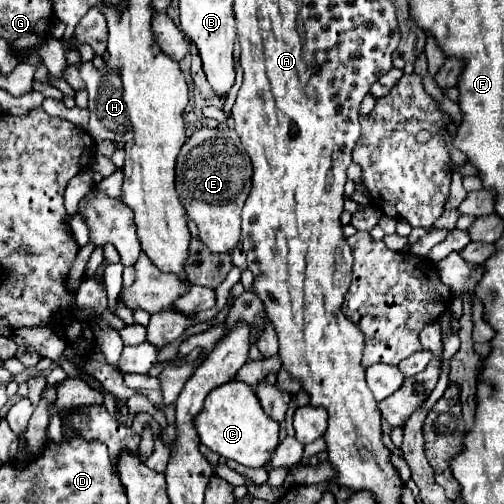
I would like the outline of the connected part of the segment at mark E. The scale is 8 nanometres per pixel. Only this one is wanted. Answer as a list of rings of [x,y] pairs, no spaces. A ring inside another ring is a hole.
[[[202,127],[180,149],[176,191],[198,225],[202,243],[214,253],[230,253],[240,241],[240,211],[252,185],[252,163],[234,127]]]

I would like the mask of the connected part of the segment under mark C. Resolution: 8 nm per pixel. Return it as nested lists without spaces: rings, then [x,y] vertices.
[[[242,381],[224,383],[208,395],[202,413],[196,417],[196,429],[208,449],[246,467],[266,467],[280,445],[280,425],[264,413],[254,389]]]

